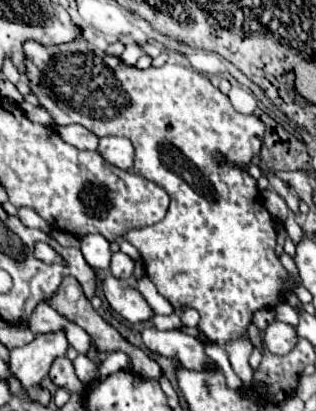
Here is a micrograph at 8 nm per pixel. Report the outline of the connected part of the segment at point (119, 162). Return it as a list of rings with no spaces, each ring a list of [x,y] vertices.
[[[107,136],[107,138],[99,138],[99,148],[97,152],[113,166],[121,168],[121,170],[131,170],[133,166],[133,144],[127,138],[121,136]]]

